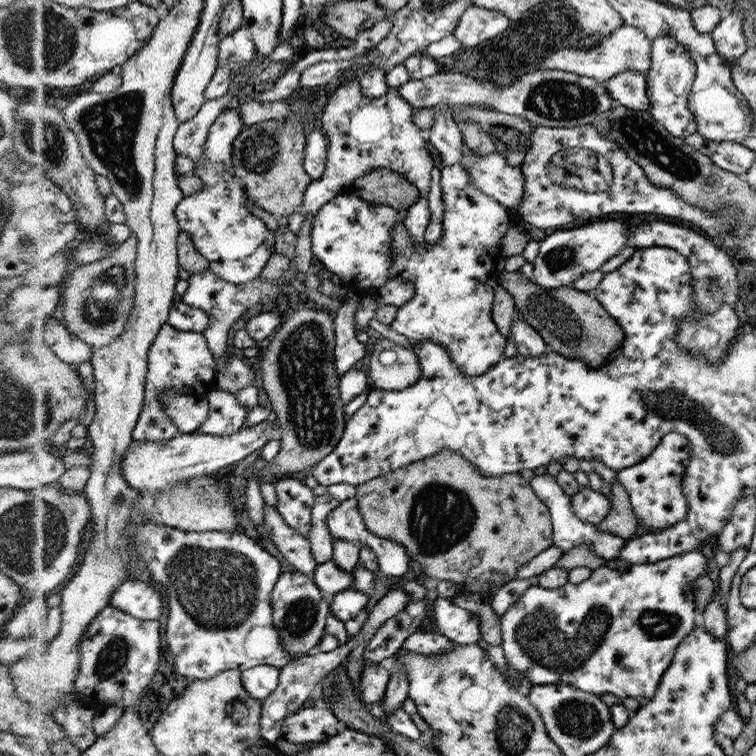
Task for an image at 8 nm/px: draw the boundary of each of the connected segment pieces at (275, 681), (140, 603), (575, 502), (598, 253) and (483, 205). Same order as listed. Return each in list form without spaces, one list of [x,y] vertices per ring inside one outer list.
[[[260,665],[243,672],[245,687],[258,700],[265,700],[280,686],[282,668]]]
[[[130,579],[115,592],[112,605],[142,620],[162,618],[162,594],[154,584]]]
[[[580,486],[580,491],[571,498],[571,509],[582,522],[598,525],[609,516],[612,500],[589,487]]]
[[[618,219],[598,220],[578,228],[549,231],[540,243],[538,256],[533,261],[532,281],[541,287],[558,288],[571,286],[584,273],[594,272],[629,246],[631,227]]]
[[[460,164],[444,166],[441,170],[441,190],[444,192],[445,214],[442,238],[436,244],[413,245],[406,232],[405,224],[400,221],[394,228],[393,268],[391,280],[409,281],[414,285],[415,293],[408,302],[397,307],[393,323],[390,324],[398,334],[409,339],[431,340],[444,346],[453,363],[466,376],[481,376],[500,361],[505,354],[508,339],[500,334],[492,318],[494,287],[500,284],[500,272],[497,269],[503,256],[500,241],[512,226],[509,208],[501,202],[484,194],[471,179],[468,171]]]

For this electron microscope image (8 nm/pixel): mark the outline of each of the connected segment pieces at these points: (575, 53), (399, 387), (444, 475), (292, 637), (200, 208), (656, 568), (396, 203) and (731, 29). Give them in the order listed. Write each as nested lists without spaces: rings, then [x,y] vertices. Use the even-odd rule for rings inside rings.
[[[622,26],[614,33],[600,39],[596,47],[592,49],[565,48],[560,54],[550,56],[545,60],[545,67],[552,70],[571,72],[580,76],[587,76],[594,79],[598,84],[604,85],[611,78],[626,72],[636,70],[641,73],[648,73],[651,68],[653,41],[646,38],[646,34],[638,27]]]
[[[385,337],[378,339],[368,359],[370,370],[367,377],[377,390],[404,391],[421,380],[421,360],[414,349],[406,349]],[[387,349],[396,352],[396,360],[390,365],[384,365],[378,360]]]
[[[443,450],[440,453],[434,453],[434,456],[430,456],[430,458],[424,458],[420,462],[412,462],[406,468],[394,470],[394,472],[384,474],[382,477],[374,478],[373,481],[366,482],[364,485],[358,485],[355,498],[358,507],[361,508],[362,518],[365,519],[365,525],[369,531],[380,538],[393,540],[406,547],[411,560],[420,563],[424,575],[428,575],[437,582],[449,581],[460,585],[464,590],[468,590],[468,593],[481,593],[487,599],[494,596],[502,586],[516,580],[520,567],[525,566],[527,562],[530,562],[538,554],[545,552],[553,545],[553,521],[549,508],[545,505],[545,502],[542,502],[541,498],[538,498],[528,481],[524,482],[522,476],[518,476],[518,473],[486,477],[481,474],[481,471],[476,470],[476,466],[472,466],[466,458],[462,458],[460,453],[456,453],[454,450]]]
[[[297,571],[282,574],[273,592],[275,625],[281,632],[283,643],[291,655],[307,654],[320,644],[321,638],[325,635],[325,622],[330,613],[329,609],[332,608],[329,603],[316,582],[306,575]]]
[[[240,107],[228,109],[212,127],[207,144],[207,162],[194,167],[206,186],[178,205],[177,217],[183,232],[192,234],[201,253],[210,259],[212,270],[228,282],[248,284],[264,272],[277,253],[277,234],[266,226],[263,218],[249,209],[247,204],[251,200],[246,185],[231,173],[233,144],[247,127],[240,116]]]
[[[701,550],[682,553],[676,557],[666,559],[665,561],[638,564],[626,562],[620,557],[607,561],[602,566],[595,568],[588,580],[580,584],[566,584],[562,588],[547,589],[540,585],[532,585],[501,617],[501,644],[507,662],[511,668],[521,672],[533,685],[570,685],[577,687],[578,690],[588,691],[594,694],[615,694],[621,699],[635,698],[641,704],[652,700],[660,688],[662,677],[665,670],[673,662],[673,657],[679,648],[679,644],[695,629],[699,623],[699,613],[695,604],[695,594],[692,592],[692,585],[698,578],[707,575],[706,557],[702,555]]]
[[[373,168],[369,174],[358,178],[352,187],[352,192],[365,201],[394,209],[409,210],[419,197],[419,190],[391,168]]]
[[[729,14],[716,26],[712,32],[715,46],[722,57],[728,61],[739,59],[748,48],[742,34],[744,16],[742,14]]]

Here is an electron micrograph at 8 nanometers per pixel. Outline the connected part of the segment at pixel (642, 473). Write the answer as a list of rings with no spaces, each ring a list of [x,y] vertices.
[[[670,432],[657,449],[638,465],[617,472],[617,480],[628,493],[635,517],[648,528],[665,529],[688,516],[688,503],[683,493],[684,476],[689,466],[692,447],[684,435]]]

